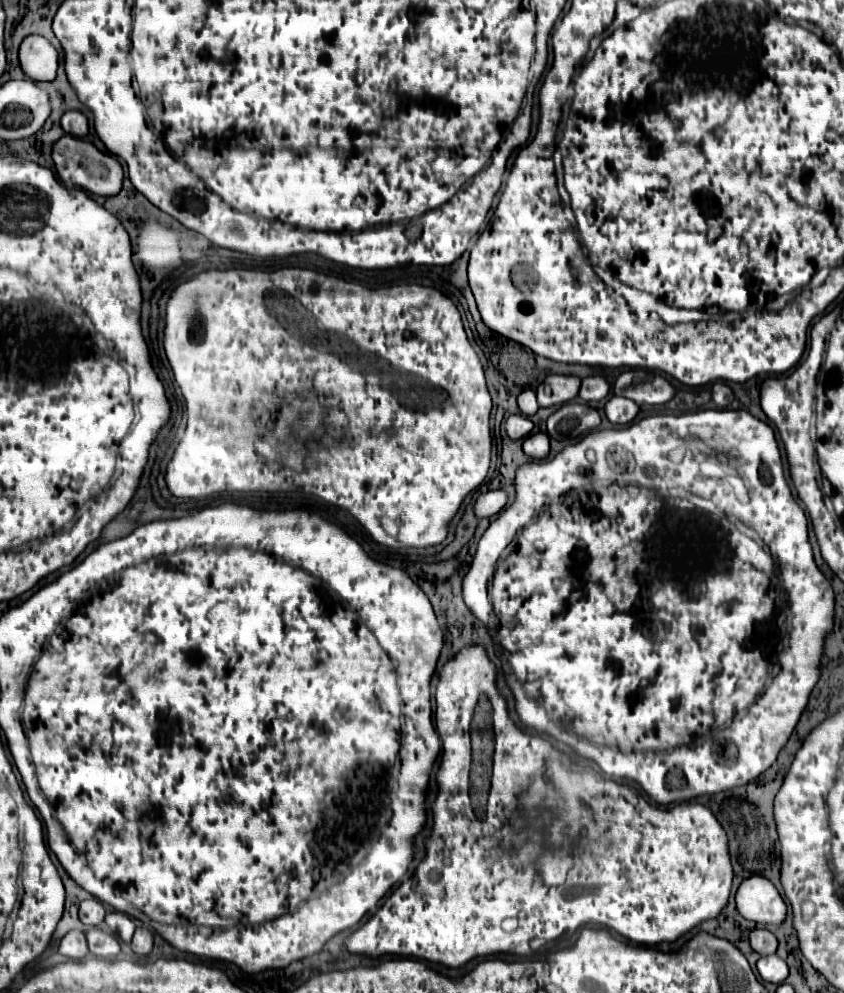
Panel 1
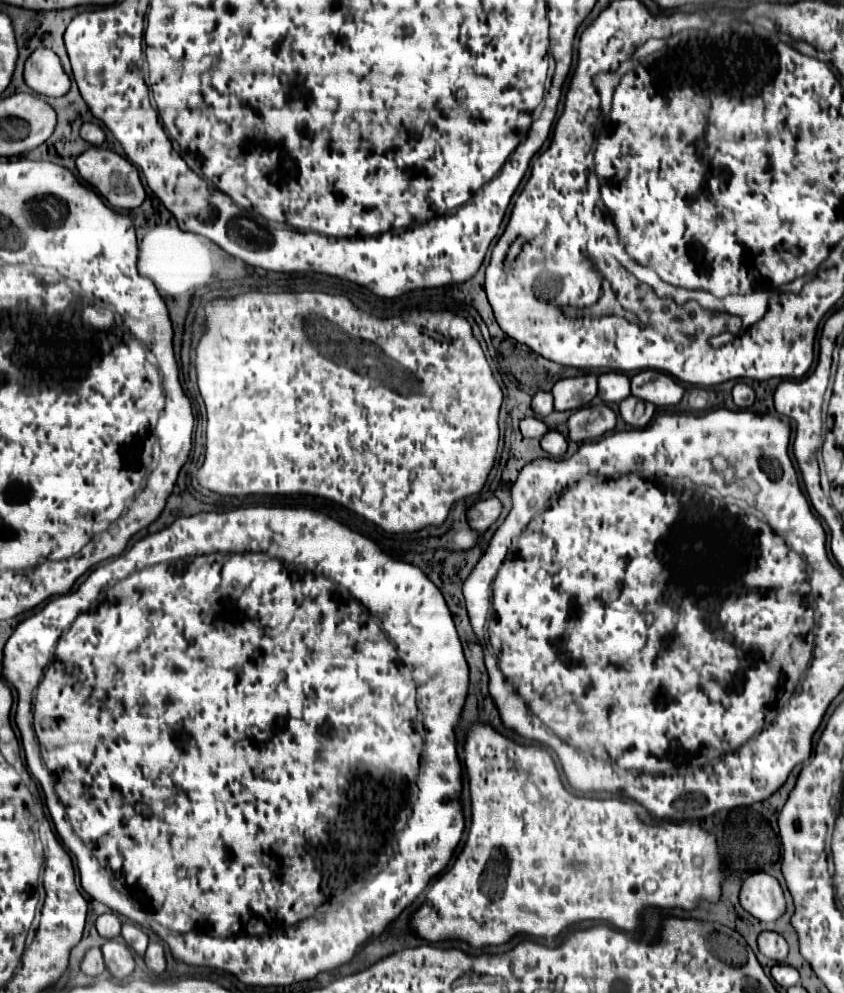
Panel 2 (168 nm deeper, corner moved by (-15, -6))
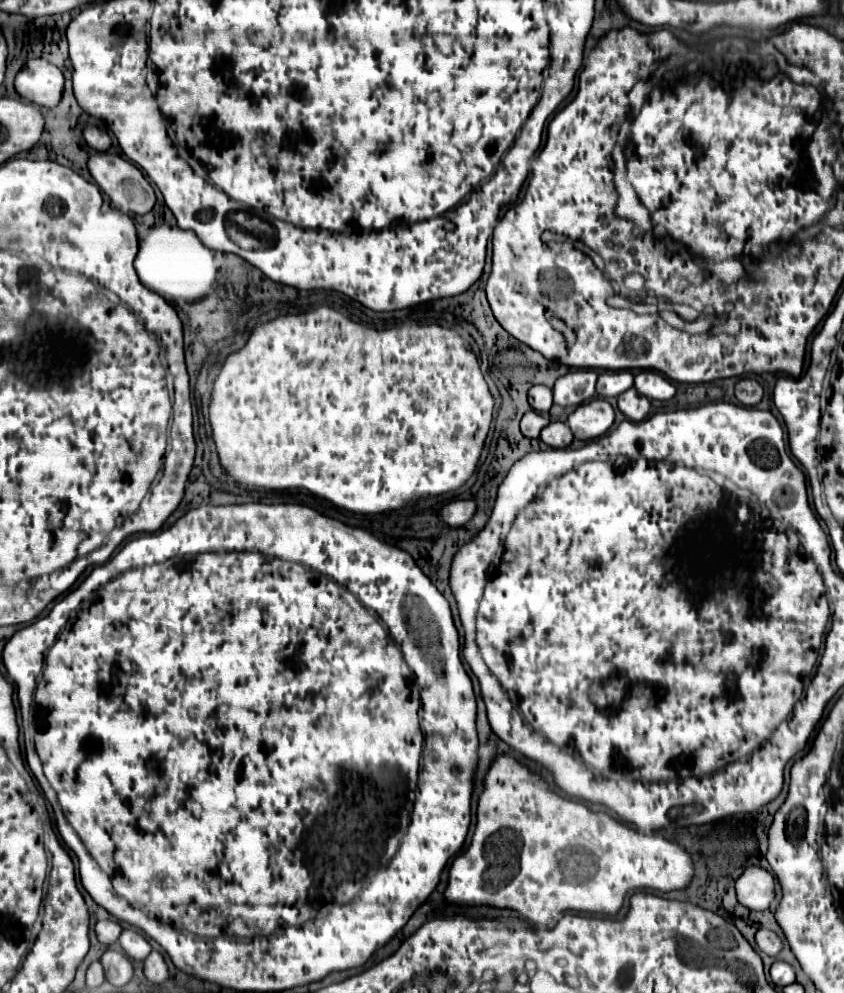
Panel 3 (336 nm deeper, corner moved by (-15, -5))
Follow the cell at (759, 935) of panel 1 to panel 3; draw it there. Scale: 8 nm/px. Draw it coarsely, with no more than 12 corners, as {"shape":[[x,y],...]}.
{"shape":[[758,929],[756,945],[766,955],[778,955],[782,941],[774,931]]}

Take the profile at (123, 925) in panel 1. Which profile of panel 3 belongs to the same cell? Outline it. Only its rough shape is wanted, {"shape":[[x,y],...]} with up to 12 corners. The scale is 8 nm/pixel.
{"shape":[[124,929],[118,943],[124,953],[144,961],[150,943],[134,929]]}

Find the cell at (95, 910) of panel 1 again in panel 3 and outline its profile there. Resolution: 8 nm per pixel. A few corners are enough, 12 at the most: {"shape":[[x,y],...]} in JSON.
{"shape":[[114,919],[98,921],[96,935],[104,945],[118,941],[122,927]]}

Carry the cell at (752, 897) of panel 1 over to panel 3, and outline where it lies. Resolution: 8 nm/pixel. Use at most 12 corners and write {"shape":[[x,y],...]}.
{"shape":[[748,867],[736,895],[748,909],[764,911],[774,899],[774,877]]}

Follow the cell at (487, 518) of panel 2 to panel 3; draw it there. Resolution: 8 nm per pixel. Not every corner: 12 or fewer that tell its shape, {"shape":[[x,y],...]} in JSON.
{"shape":[[450,501],[438,509],[438,517],[458,527],[476,511],[474,501]]}

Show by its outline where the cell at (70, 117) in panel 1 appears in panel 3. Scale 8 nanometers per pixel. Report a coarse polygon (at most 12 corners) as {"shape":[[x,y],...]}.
{"shape":[[86,127],[84,139],[96,151],[108,151],[110,137],[100,127]]}

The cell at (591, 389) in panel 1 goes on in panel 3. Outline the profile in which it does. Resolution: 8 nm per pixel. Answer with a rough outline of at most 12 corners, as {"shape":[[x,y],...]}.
{"shape":[[628,371],[602,373],[596,383],[598,397],[618,397],[632,387]]}

